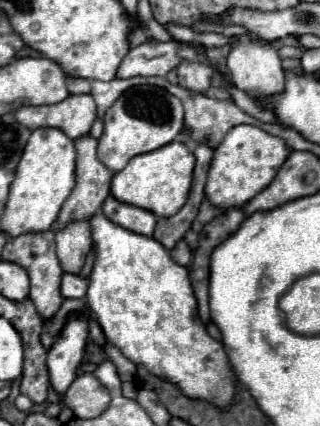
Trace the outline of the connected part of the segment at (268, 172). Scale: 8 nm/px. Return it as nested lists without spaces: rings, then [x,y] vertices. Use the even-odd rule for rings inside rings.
[[[240,124],[234,126],[222,144],[214,150],[214,158],[208,170],[206,180],[206,198],[220,208],[232,208],[232,206],[244,206],[244,202],[252,200],[258,192],[262,192],[272,178],[276,176],[278,168],[288,158],[290,148],[286,142],[278,136],[272,136],[256,126]]]

